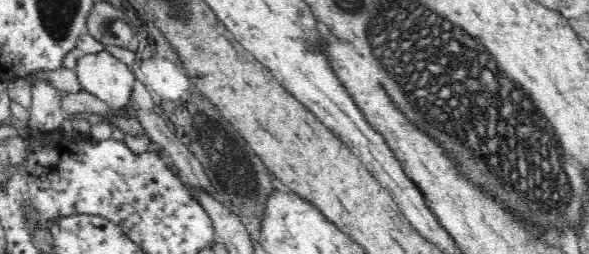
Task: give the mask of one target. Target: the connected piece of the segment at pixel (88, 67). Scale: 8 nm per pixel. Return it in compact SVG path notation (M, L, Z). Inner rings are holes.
M104 50L96 52L96 54L85 53L85 56L77 59L74 68L82 88L99 97L100 100L103 100L103 102L114 110L121 110L125 106L130 106L135 76L129 70L125 63Z

